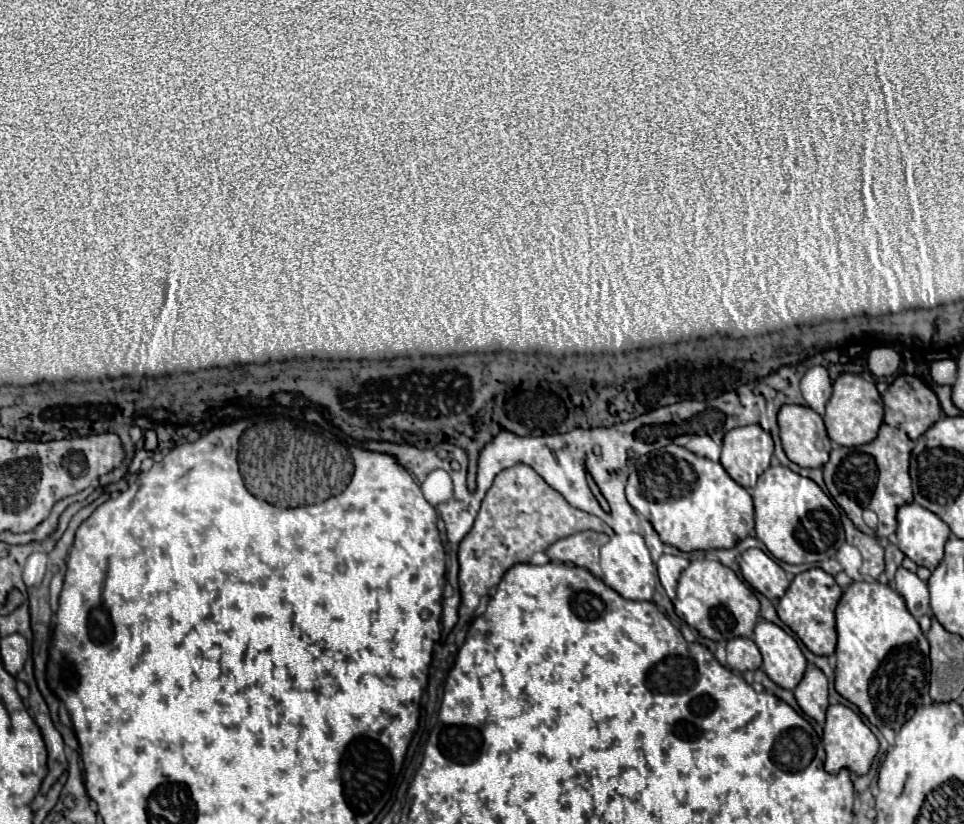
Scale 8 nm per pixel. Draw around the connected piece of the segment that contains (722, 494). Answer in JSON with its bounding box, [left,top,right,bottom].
[626,444,754,552]

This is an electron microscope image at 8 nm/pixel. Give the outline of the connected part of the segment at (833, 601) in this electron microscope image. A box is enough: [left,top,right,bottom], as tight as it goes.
[778,568,844,656]

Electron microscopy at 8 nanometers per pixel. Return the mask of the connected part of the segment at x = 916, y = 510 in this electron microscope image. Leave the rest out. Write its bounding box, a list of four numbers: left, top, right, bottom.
[896,502,948,572]

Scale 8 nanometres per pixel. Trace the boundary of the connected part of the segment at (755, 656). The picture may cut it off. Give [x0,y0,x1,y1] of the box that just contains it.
[726,638,762,674]

